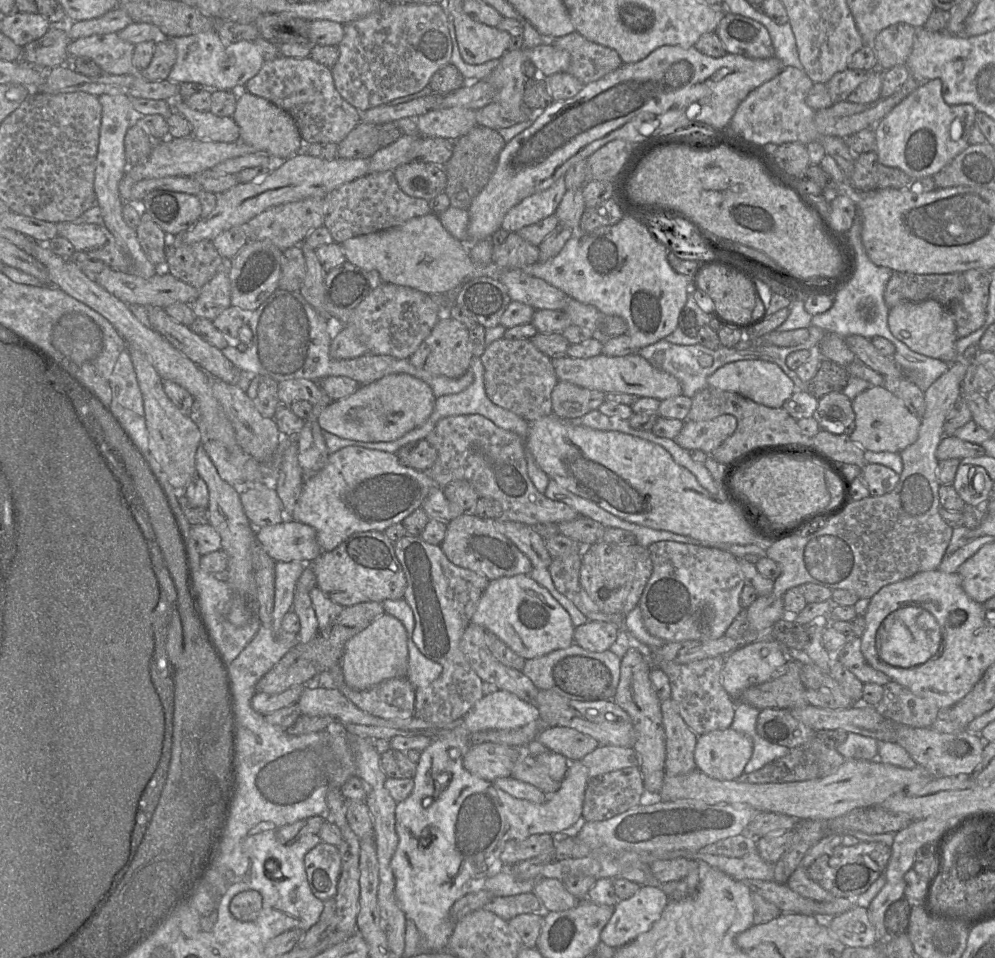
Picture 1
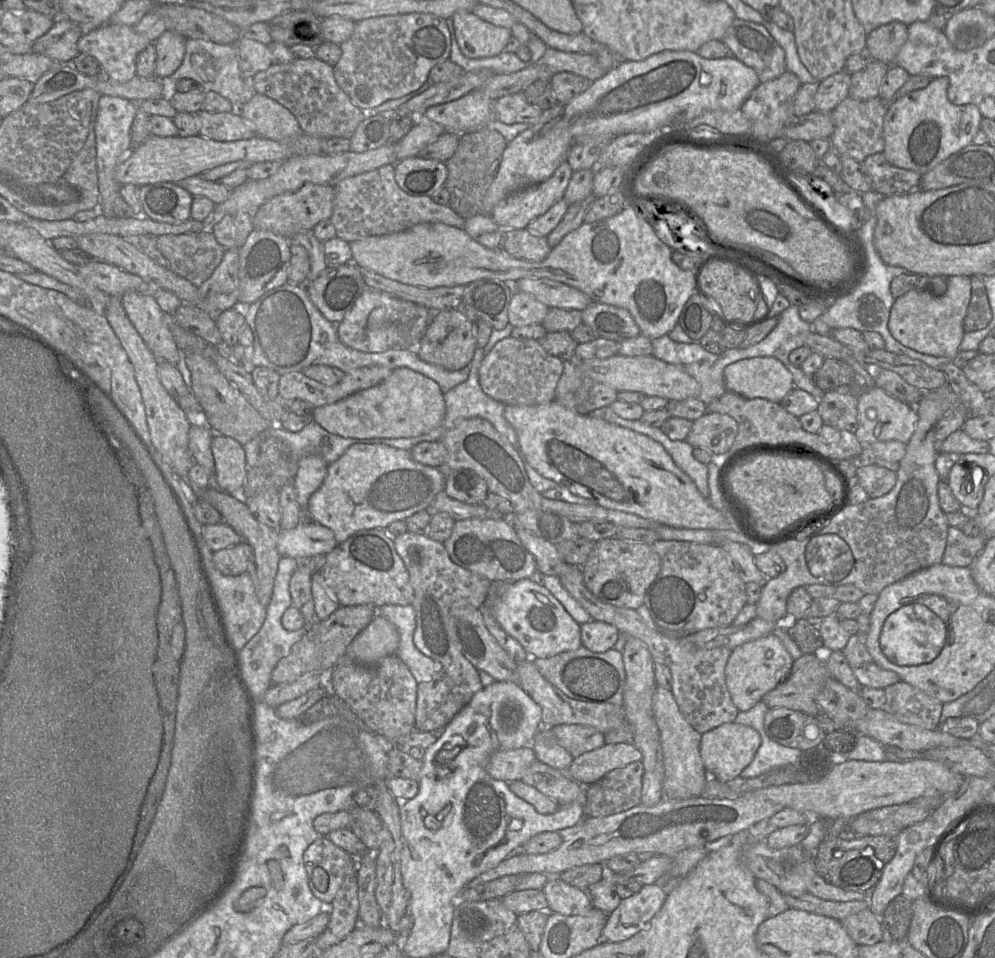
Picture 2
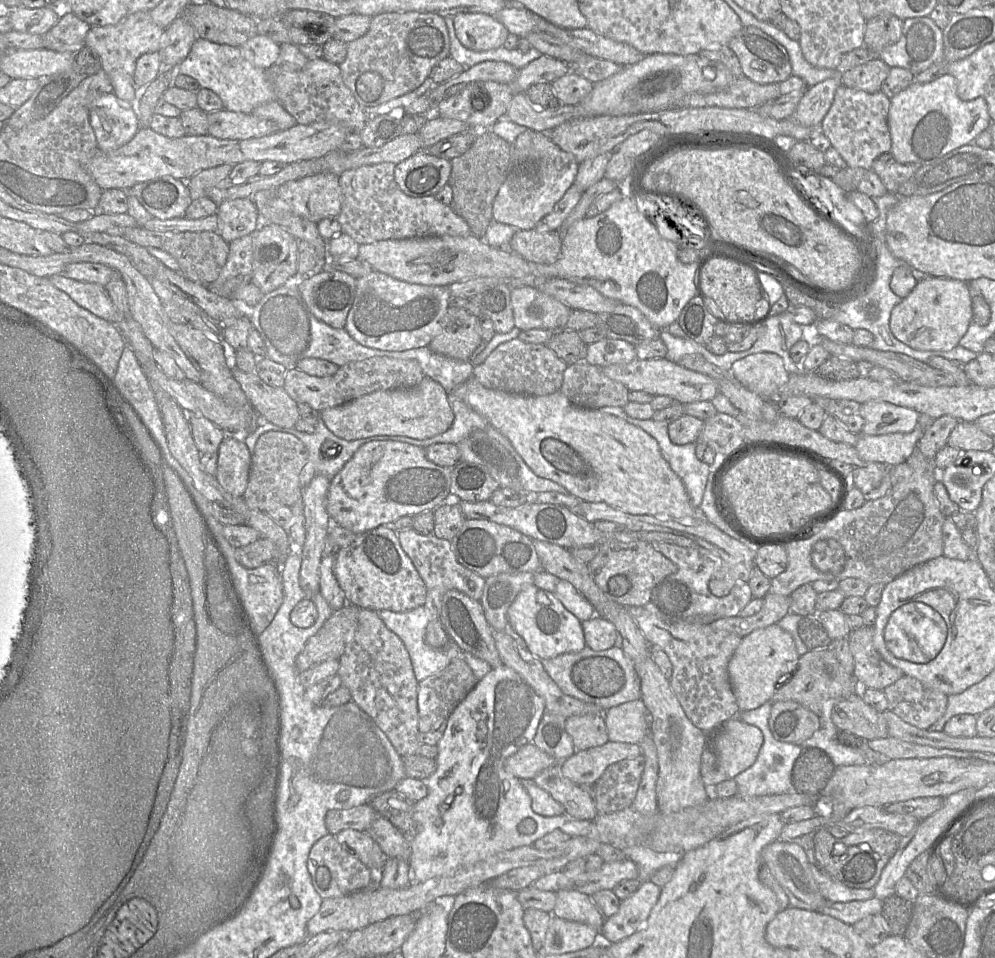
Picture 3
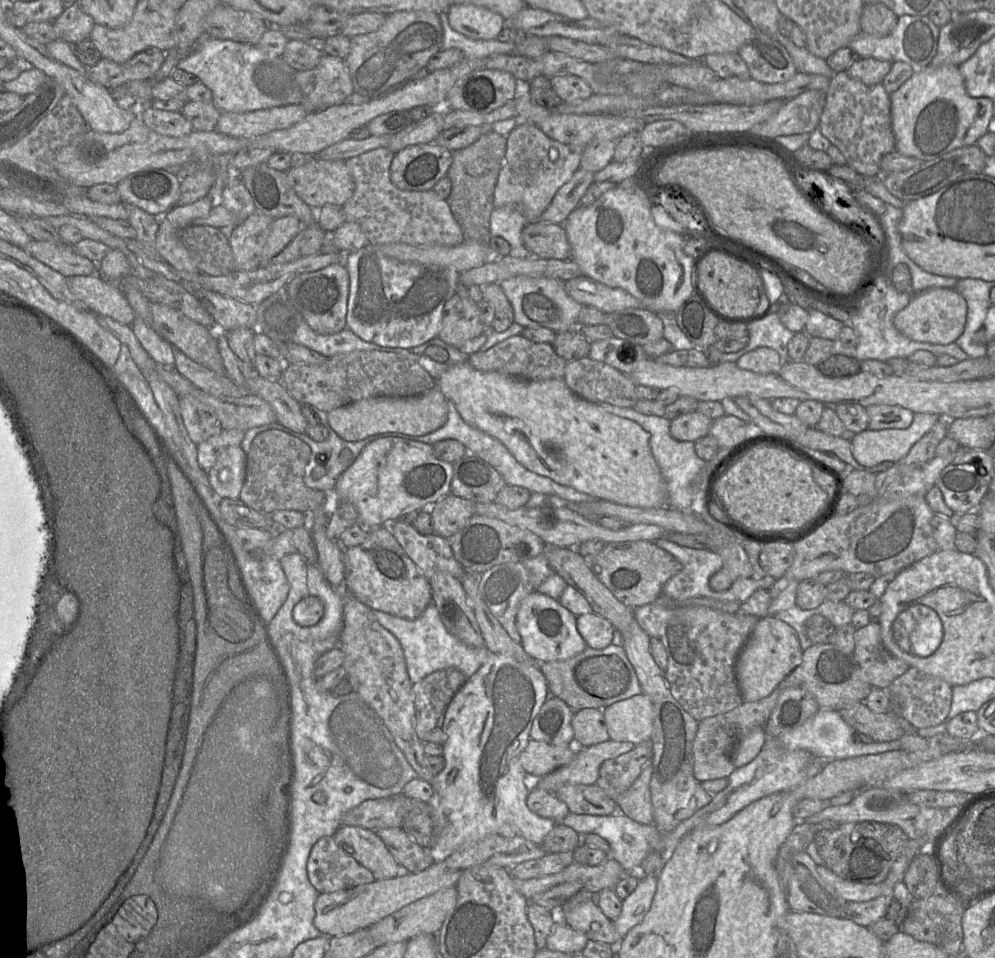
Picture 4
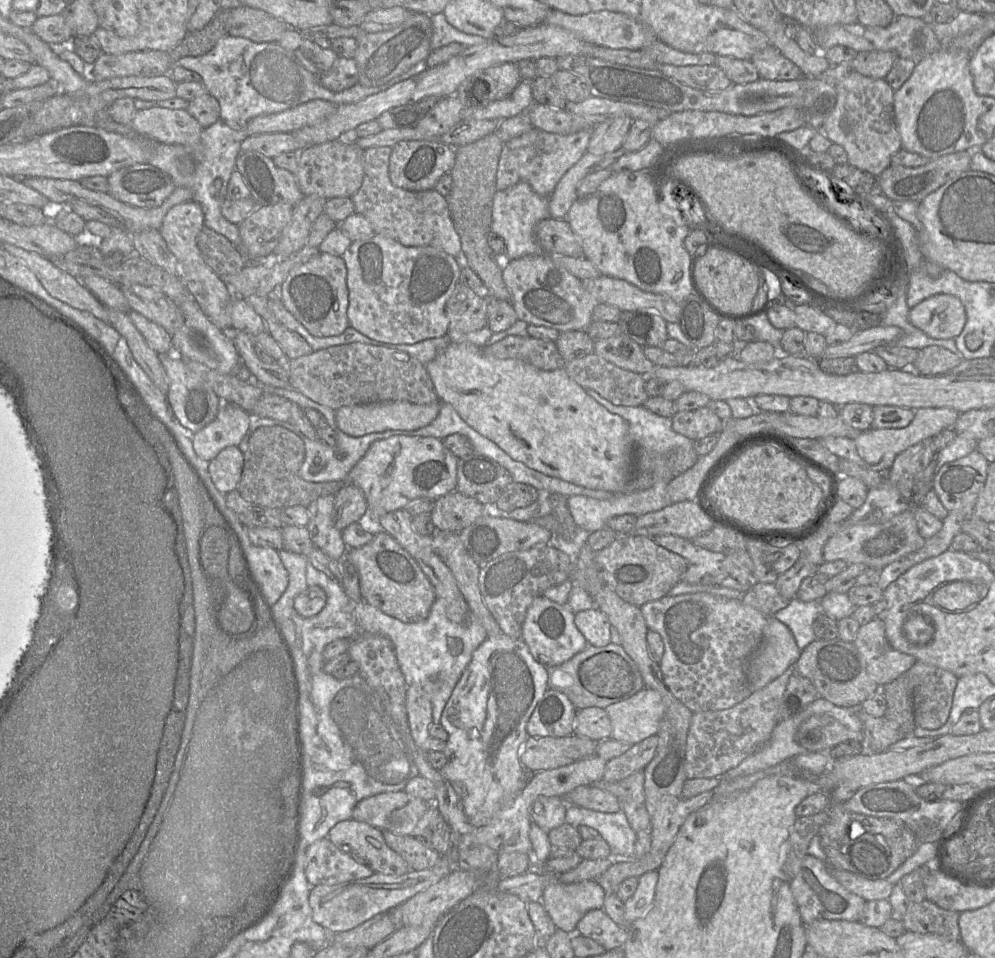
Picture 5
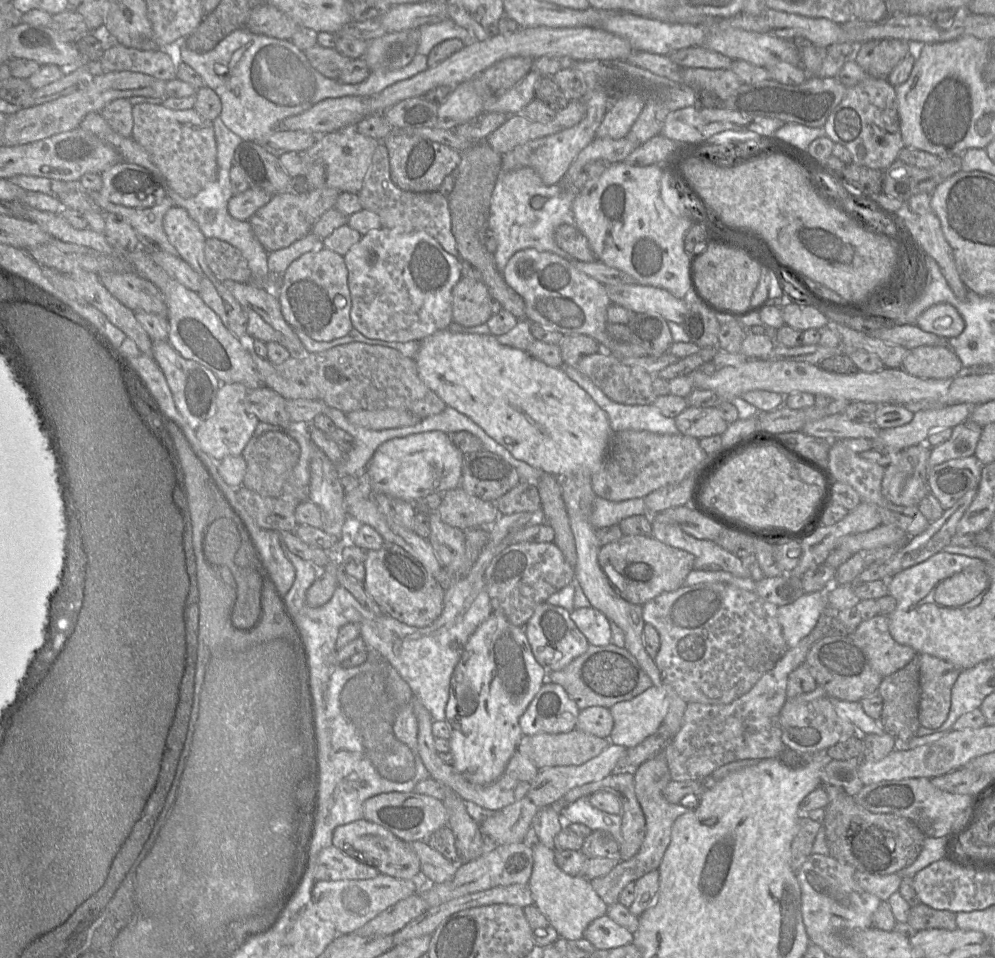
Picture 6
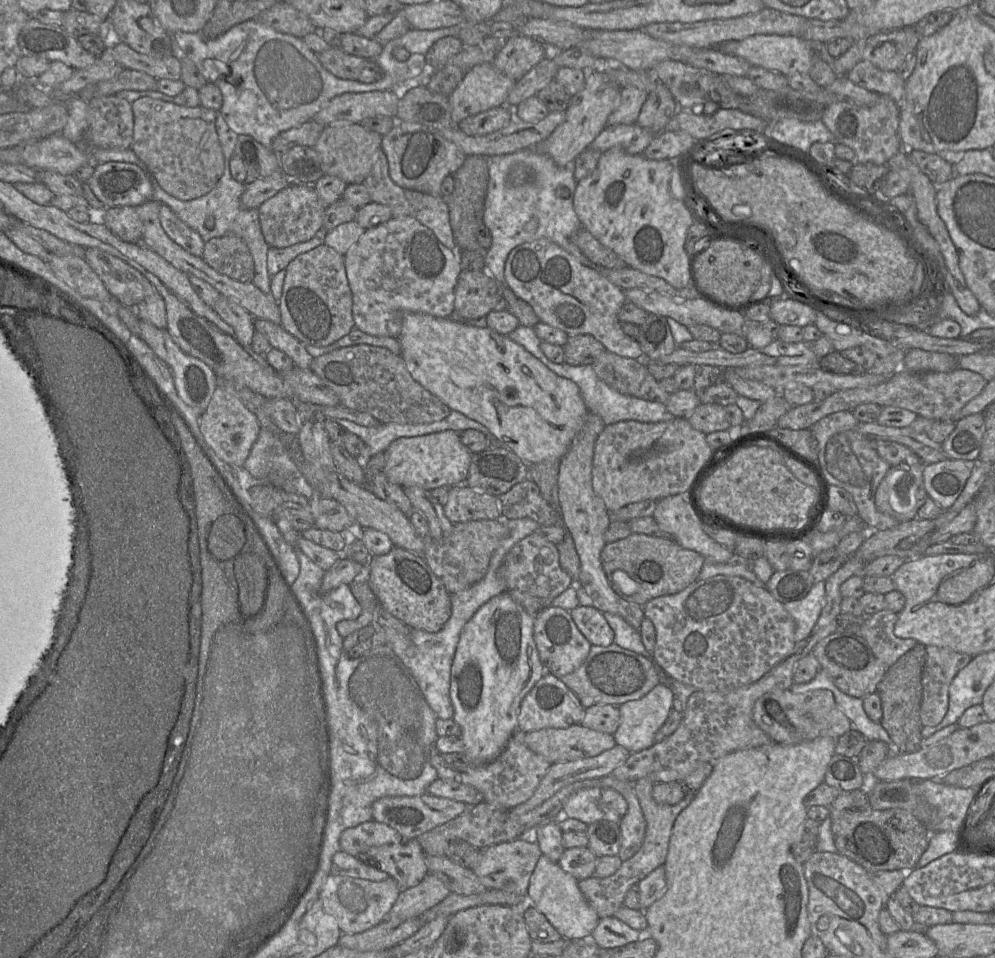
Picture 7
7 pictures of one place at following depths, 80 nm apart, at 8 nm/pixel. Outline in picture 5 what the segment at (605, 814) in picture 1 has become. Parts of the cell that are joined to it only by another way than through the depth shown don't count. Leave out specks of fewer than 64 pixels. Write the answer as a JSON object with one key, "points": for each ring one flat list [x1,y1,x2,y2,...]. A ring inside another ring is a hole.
{"points":[[657,734,631,745,625,753,607,762,602,779,608,782,615,782,635,772,643,771,654,758,657,746]]}

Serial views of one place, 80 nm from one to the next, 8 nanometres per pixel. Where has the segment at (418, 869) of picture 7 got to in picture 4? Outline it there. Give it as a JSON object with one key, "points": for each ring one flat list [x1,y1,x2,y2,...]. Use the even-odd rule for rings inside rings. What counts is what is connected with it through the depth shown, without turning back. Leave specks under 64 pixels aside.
{"points":[[340,826,333,838,343,851,369,869,376,878,394,878,402,874,403,868,396,862,375,831,357,826]]}

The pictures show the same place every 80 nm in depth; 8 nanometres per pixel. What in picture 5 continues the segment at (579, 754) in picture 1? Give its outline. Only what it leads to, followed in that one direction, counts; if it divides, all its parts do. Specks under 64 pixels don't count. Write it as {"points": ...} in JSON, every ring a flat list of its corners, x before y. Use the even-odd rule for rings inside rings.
{"points":[[590,707,577,711,574,733,596,742,611,737,611,722,605,709]]}

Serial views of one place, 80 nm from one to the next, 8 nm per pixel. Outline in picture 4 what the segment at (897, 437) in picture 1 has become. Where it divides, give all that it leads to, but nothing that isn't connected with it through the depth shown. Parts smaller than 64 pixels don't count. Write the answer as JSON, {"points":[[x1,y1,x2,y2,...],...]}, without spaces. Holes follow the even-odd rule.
{"points":[[877,404,866,408,868,429,906,429,914,419,914,412,899,405]]}

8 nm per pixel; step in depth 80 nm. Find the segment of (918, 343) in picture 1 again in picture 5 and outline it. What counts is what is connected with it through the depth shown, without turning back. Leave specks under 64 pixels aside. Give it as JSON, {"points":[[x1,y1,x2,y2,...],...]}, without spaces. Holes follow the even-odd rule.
{"points":[[936,294,910,309,909,320,932,338,955,339,966,324,966,310,959,298]]}

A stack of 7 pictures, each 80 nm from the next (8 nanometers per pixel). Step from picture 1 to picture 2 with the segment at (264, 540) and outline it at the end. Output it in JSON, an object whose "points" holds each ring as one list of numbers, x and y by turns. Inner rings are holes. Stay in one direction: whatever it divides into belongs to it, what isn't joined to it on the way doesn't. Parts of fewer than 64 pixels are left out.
{"points":[[302,521,296,527,285,530,278,529,277,550,281,557,309,559,318,554,326,555,338,545,331,529,312,521]]}

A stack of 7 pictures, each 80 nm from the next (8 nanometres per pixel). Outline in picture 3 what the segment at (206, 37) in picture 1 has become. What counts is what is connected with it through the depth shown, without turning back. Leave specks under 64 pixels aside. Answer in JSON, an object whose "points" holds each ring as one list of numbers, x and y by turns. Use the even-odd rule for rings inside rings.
{"points":[[198,38,187,57,169,70,168,87,175,86,175,79,179,74,191,76,199,81,202,88,214,91,220,96,224,109,229,111,252,113,259,105,277,100,266,70,250,63,240,47]]}

